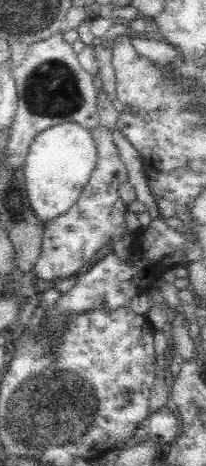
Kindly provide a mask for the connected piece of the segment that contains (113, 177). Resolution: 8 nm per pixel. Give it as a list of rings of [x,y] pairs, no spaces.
[[[101,125],[91,132],[96,142],[98,159],[82,195],[68,211],[46,221],[42,229],[41,252],[33,266],[40,284],[76,276],[77,272],[89,265],[92,255],[98,249],[110,243],[112,237],[120,237],[126,229],[124,200],[118,194],[120,183],[128,181],[126,167],[120,159],[118,147],[114,144],[112,131]]]

